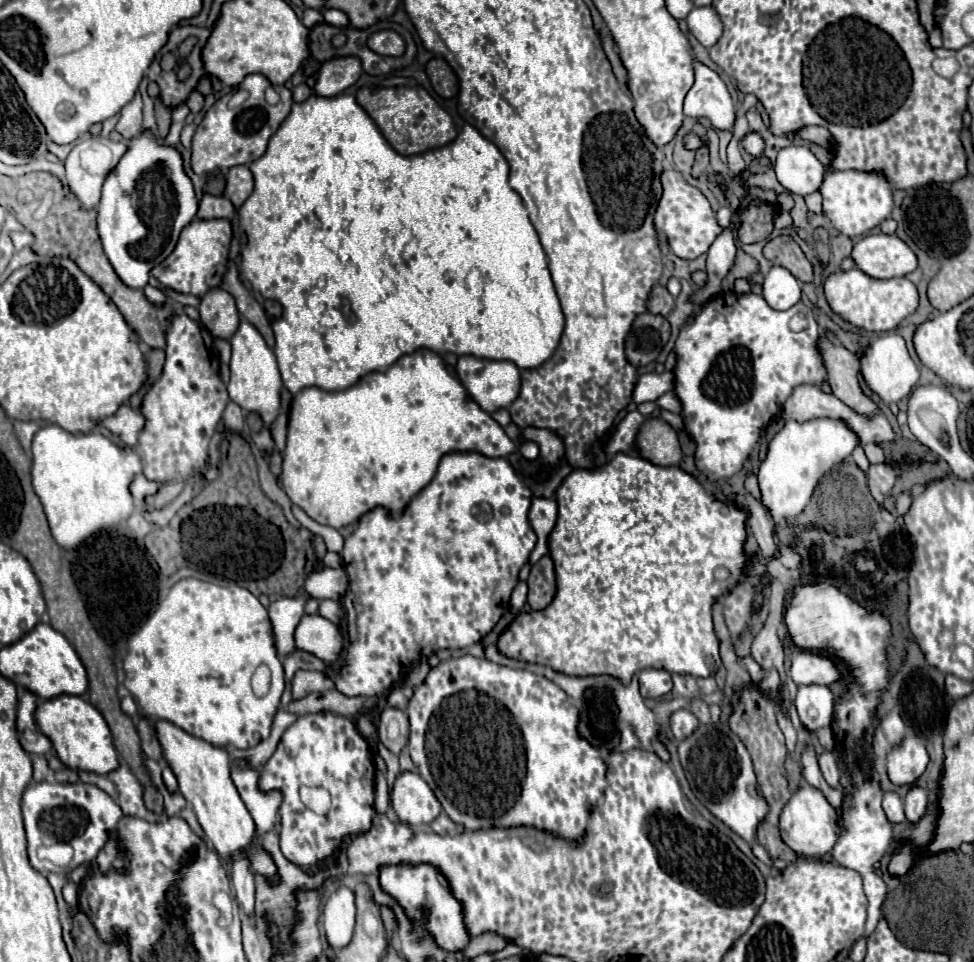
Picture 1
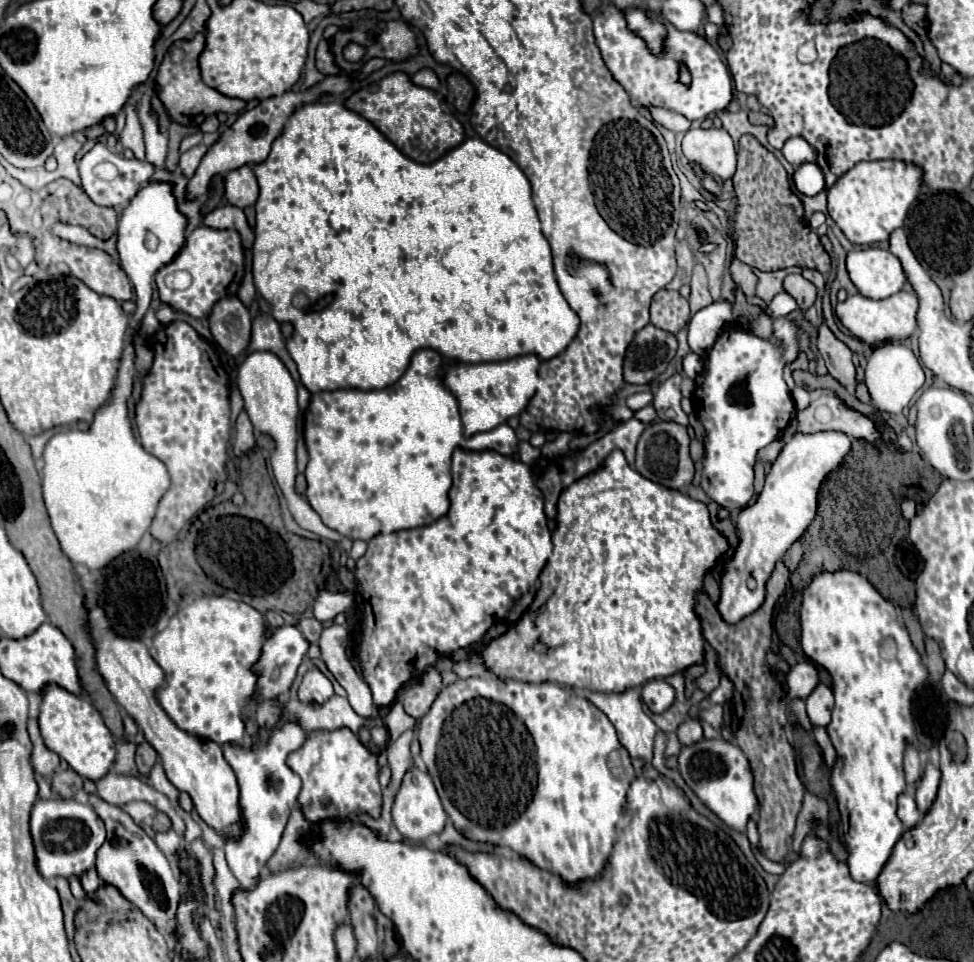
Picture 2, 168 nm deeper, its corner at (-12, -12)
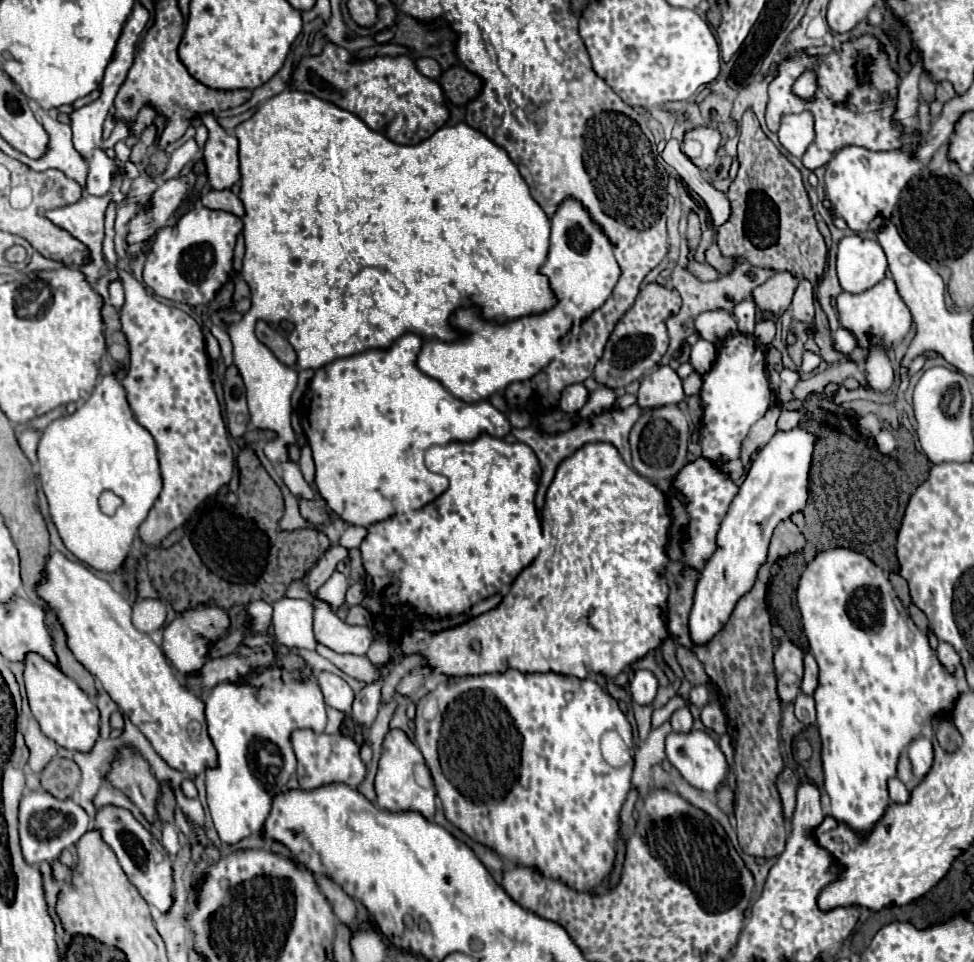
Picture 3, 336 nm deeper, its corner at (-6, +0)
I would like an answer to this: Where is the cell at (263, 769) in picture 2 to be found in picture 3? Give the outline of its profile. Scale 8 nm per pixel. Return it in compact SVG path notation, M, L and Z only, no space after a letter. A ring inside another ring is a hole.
M290 652L282 656L282 666L274 664L268 670L252 672L240 684L218 684L206 700L206 722L208 734L218 752L218 766L214 770L206 770L208 810L220 840L232 846L252 834L262 832L274 796L284 790L286 782L296 770L296 756L290 746L290 734L296 728L312 728L314 732L324 732L326 704L312 672L306 668L300 656ZM258 680L264 680L264 684L256 686Z

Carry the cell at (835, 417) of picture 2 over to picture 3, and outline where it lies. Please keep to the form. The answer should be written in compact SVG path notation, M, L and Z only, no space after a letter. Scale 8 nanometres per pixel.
M784 410L784 412L780 414L778 428L780 428L780 430L792 430L792 428L796 428L798 422L804 418L804 414L806 414L804 410L792 410L792 412Z

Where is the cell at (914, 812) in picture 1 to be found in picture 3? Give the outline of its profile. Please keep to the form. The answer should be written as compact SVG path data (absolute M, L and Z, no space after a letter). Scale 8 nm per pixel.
M924 736L916 738L908 746L908 756L910 756L910 762L912 762L914 778L916 780L922 780L928 774L928 770L932 768L932 760L934 760L932 740L930 738L924 738Z

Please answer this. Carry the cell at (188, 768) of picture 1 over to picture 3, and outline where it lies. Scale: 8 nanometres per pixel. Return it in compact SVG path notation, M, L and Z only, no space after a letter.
M52 552L46 562L46 576L38 584L38 596L58 614L74 658L100 680L122 714L138 726L170 768L194 780L206 768L218 766L218 754L206 730L202 730L200 740L192 740L186 732L190 720L204 720L204 702L174 676L160 646L134 628L130 604L106 580L94 576L80 562L70 562L64 554Z

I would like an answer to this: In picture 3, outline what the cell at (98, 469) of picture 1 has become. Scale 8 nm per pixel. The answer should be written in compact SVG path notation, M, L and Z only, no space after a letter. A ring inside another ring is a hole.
M112 372L102 376L90 398L74 414L50 422L48 428L42 432L38 444L38 476L48 498L50 518L64 546L78 560L86 562L92 568L98 568L102 572L118 572L124 558L128 556L138 526L144 522L148 510L162 490L162 472L158 464L156 442L150 432L136 422L126 400L126 392ZM104 490L112 490L118 498L122 498L122 506L116 510L114 516L106 516L100 510L98 498Z

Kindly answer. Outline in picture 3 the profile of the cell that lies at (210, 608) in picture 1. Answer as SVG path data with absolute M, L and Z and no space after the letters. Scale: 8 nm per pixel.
M198 604L196 608L178 612L176 618L162 630L162 652L168 658L168 662L174 668L178 668L180 674L196 674L206 662L212 644L228 636L230 628L230 616L224 608L218 608L218 604Z

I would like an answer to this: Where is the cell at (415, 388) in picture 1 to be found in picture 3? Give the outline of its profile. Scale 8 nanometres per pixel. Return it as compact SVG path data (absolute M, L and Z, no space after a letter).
M404 334L388 350L368 350L350 358L338 358L314 372L300 400L298 418L316 464L314 486L322 500L326 500L326 506L348 524L370 526L396 512L424 508L430 500L438 498L448 488L448 478L426 468L424 454L430 446L444 446L452 440L470 442L480 434L490 434L494 438L510 434L512 426L508 418L490 402L466 404L452 398L438 380L422 374L416 368L420 348L420 336Z

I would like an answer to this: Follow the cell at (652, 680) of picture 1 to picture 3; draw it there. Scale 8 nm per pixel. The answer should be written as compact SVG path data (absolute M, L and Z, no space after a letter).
M636 670L630 680L632 700L638 704L652 704L658 690L658 680L650 670Z

